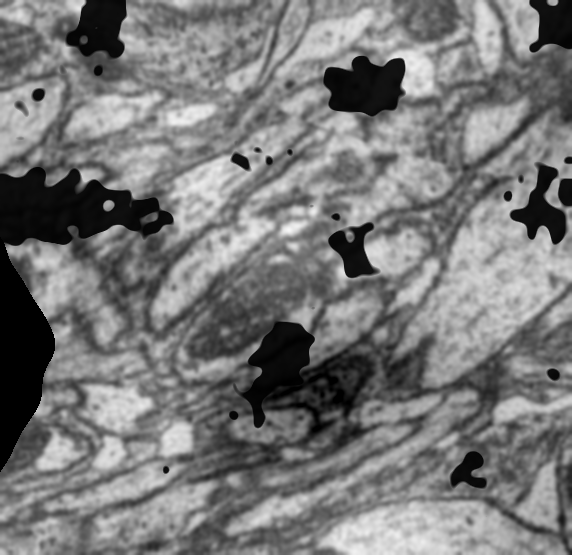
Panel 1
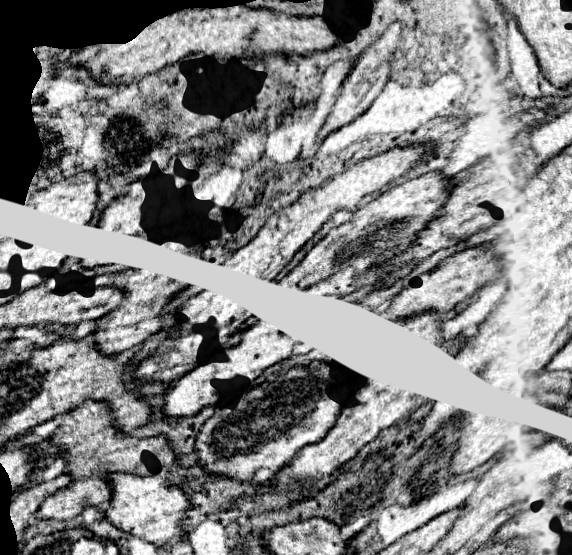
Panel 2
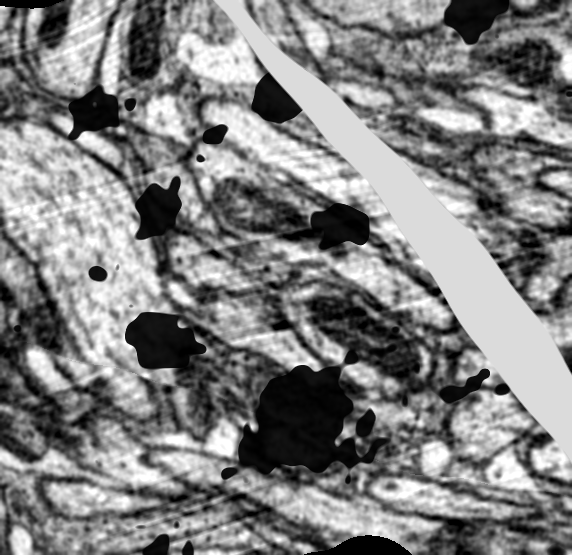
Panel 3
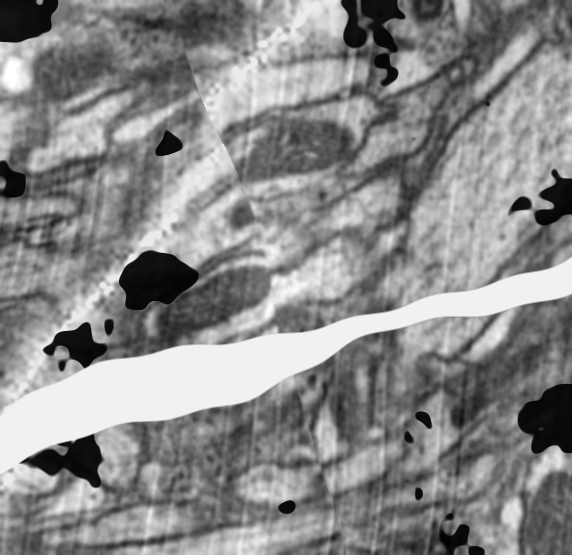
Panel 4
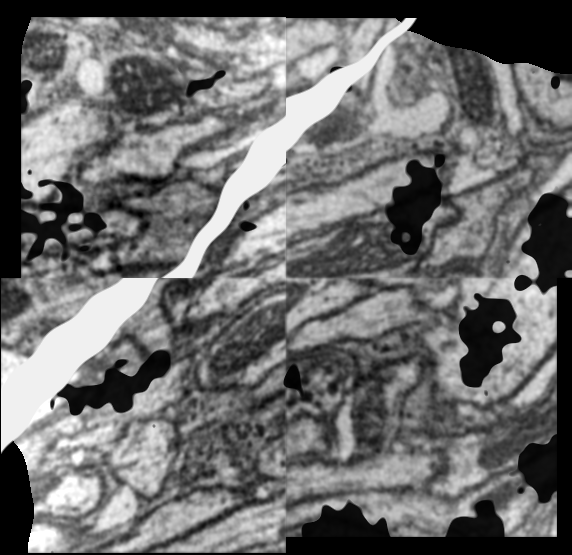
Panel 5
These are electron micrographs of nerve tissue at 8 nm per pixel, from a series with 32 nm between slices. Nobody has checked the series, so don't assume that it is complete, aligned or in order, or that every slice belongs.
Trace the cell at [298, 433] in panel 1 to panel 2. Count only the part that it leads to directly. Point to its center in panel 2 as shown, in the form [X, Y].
[316, 542]

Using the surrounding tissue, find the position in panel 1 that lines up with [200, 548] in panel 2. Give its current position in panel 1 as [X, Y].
[168, 442]

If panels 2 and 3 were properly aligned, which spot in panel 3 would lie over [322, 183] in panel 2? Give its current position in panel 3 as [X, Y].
[295, 138]

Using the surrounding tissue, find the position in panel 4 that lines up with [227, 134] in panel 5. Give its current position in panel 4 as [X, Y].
[159, 95]

